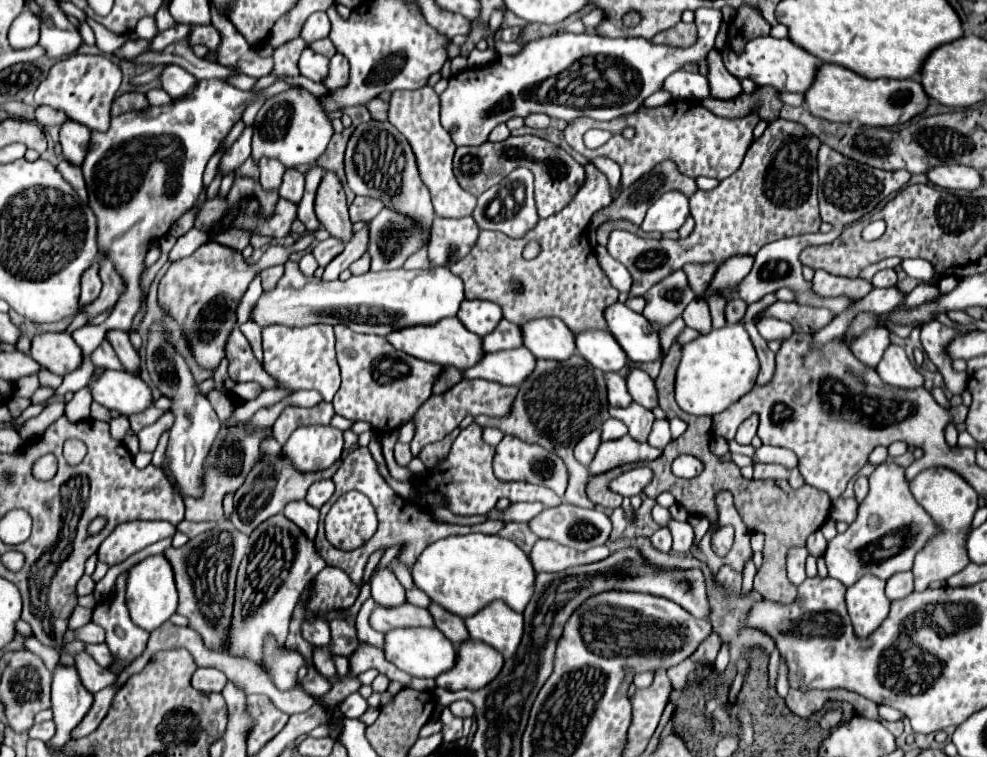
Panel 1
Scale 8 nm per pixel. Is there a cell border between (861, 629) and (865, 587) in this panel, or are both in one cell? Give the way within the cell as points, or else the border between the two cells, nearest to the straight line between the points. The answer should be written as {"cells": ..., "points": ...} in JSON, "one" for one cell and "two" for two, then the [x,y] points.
{"cells":"one","points":[[870,623],[872,609],[871,593]]}

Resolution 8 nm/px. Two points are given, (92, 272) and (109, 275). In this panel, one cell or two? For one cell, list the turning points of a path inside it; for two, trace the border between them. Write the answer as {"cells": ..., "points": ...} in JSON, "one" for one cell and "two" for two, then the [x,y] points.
{"cells":"two","points":[[81,307],[92,304],[98,298],[103,288],[100,275],[98,274],[99,264],[96,260]]}

